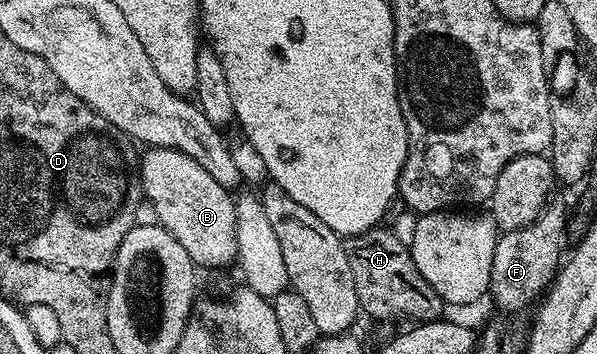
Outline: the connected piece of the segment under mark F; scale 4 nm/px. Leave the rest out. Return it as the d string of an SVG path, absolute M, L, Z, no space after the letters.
M549 200L548 204L544 206L544 210L526 227L515 229L509 233L501 232L496 238L494 263L490 267L490 283L488 288L490 290L490 297L496 300L497 307L505 309L508 313L516 313L519 309L526 308L532 300L535 302L551 286L562 264L560 248L564 245L564 237L566 238L566 213L564 217L564 205L556 200Z

